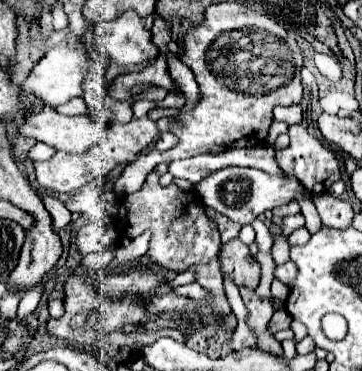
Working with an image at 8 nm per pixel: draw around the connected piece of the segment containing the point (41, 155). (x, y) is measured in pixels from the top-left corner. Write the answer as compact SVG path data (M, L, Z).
M37 143L37 145L29 151L29 157L31 157L33 161L45 161L45 159L49 159L53 153L55 153L53 147L47 147L45 143Z

